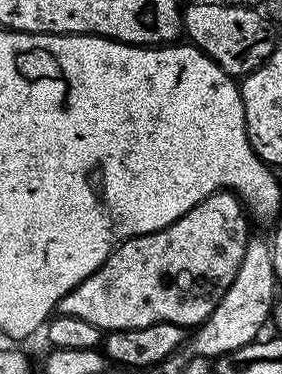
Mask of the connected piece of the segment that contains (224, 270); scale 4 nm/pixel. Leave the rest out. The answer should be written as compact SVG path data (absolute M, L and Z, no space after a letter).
M213 192L187 210L187 214L171 222L171 226L118 244L99 270L58 302L56 311L62 316L83 318L83 322L91 322L91 326L101 329L102 333L139 330L139 326L155 326L155 322L171 322L186 330L196 329L205 323L211 310L219 306L223 294L227 294L231 282L235 282L235 274L239 274L251 238L248 222L246 209L234 193Z

